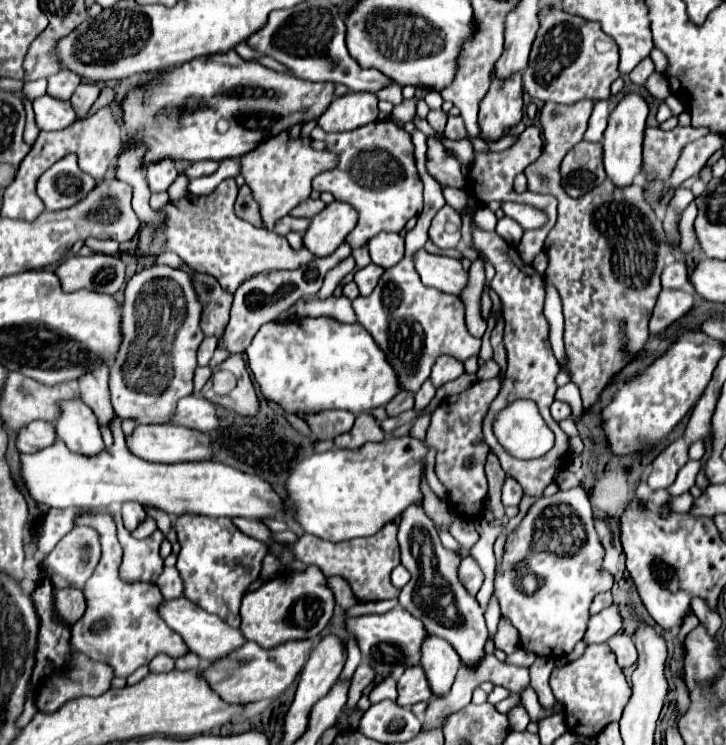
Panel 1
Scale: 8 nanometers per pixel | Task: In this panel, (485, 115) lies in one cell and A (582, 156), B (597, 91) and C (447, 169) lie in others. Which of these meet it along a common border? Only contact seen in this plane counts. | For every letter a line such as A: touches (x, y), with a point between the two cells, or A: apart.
A: apart
B: touches (521, 84)
C: apart

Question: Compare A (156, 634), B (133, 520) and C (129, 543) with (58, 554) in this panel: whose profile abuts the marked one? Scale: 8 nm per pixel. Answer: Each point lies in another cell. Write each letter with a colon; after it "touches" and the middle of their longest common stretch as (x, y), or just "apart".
A: touches (100, 547)
B: apart
C: apart

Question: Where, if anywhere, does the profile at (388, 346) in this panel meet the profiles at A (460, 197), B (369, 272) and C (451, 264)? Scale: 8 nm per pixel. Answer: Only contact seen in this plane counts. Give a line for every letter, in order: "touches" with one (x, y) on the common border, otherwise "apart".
A: touches (442, 194)
B: touches (378, 280)
C: touches (427, 285)

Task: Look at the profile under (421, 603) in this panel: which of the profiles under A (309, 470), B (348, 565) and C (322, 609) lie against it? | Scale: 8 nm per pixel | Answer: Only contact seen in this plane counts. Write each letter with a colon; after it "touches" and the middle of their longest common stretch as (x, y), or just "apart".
A: touches (406, 508)
B: touches (398, 542)
C: apart

